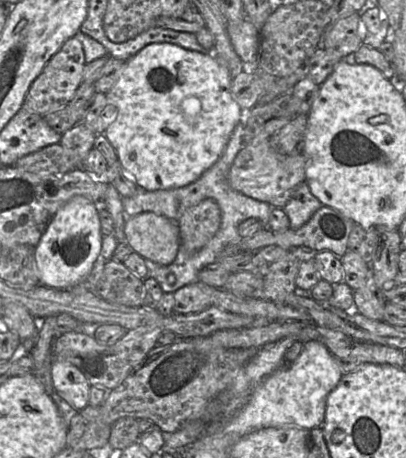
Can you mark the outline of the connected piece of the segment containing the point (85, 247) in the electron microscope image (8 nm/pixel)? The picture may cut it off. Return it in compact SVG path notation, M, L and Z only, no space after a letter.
M75 196L54 215L35 248L40 283L56 289L70 289L82 283L101 255L98 204L85 196Z

